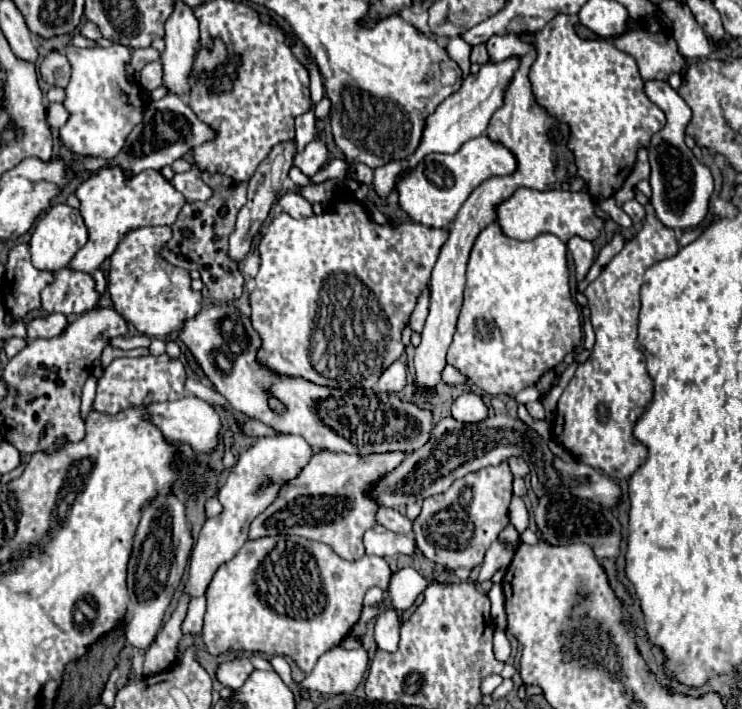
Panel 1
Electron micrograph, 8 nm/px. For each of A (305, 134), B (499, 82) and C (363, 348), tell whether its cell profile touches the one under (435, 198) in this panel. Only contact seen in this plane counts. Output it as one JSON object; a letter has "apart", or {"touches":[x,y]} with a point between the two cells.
{"A":"apart","B":{"touches":[446,153]},"C":{"touches":[427,225]}}

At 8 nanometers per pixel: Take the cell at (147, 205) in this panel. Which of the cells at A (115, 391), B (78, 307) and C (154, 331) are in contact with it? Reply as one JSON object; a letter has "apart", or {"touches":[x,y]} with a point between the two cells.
{"A":"apart","B":{"touches":[79,270]},"C":{"touches":[132,231]}}

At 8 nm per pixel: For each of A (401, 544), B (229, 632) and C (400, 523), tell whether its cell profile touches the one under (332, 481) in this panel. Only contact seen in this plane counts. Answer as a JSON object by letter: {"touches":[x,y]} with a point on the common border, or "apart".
{"A":{"touches":[363,535]},"B":{"touches":[311,540]},"C":{"touches":[376,516]}}

